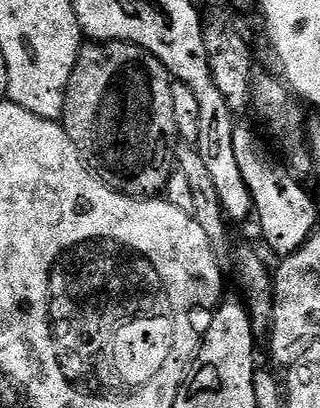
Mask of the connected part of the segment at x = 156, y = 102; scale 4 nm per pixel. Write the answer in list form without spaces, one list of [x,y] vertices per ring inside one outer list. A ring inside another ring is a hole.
[[[89,41],[80,47],[80,55],[76,58],[74,72],[70,76],[70,84],[66,90],[62,125],[66,133],[70,136],[72,143],[75,144],[80,150],[80,153],[83,154],[84,161],[88,163],[89,167],[95,171],[103,182],[108,183],[112,189],[119,190],[121,194],[128,194],[132,198],[150,198],[159,195],[161,191],[165,189],[168,178],[173,174],[174,147],[178,142],[174,118],[174,99],[171,95],[173,81],[174,79],[171,72],[162,64],[162,60],[158,60],[158,56],[154,56],[150,51],[143,50],[140,46],[134,45],[133,42]]]

